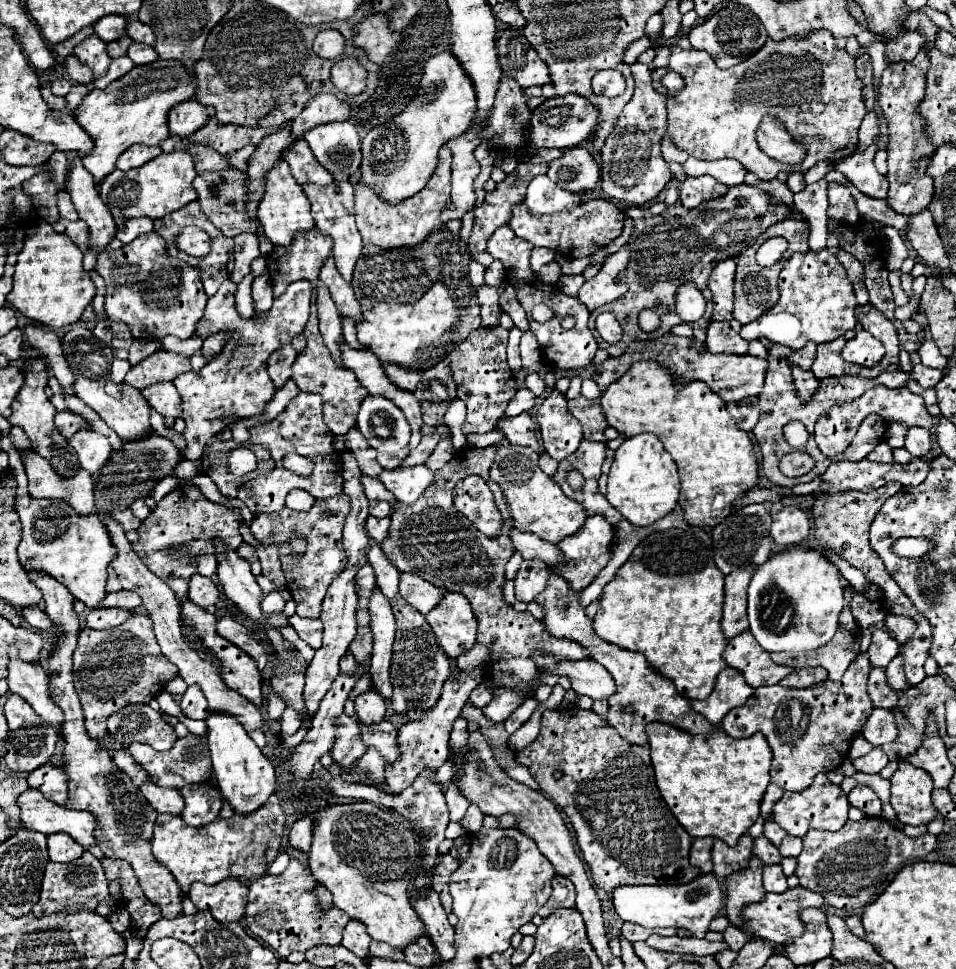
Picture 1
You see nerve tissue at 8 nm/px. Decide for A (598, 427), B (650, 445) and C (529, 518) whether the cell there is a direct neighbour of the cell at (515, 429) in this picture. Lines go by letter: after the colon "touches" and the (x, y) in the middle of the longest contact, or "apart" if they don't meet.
A: apart
B: apart
C: touches (526, 446)

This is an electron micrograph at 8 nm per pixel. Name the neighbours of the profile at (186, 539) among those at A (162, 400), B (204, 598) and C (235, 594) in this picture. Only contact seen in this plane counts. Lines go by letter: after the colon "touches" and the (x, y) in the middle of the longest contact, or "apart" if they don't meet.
A: apart
B: touches (188, 583)
C: touches (224, 546)

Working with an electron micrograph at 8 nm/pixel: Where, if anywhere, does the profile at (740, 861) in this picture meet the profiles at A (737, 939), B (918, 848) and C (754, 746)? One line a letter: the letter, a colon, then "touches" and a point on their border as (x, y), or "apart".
A: apart
B: apart
C: touches (729, 844)

